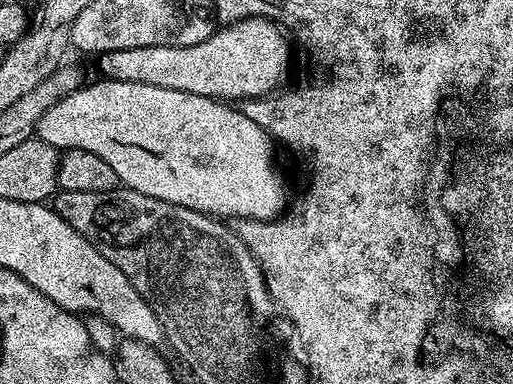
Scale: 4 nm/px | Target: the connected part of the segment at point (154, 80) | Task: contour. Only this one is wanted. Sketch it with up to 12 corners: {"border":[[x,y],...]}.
{"border":[[248,16],[195,46],[100,53],[107,80],[222,102],[276,93],[288,39]]}

